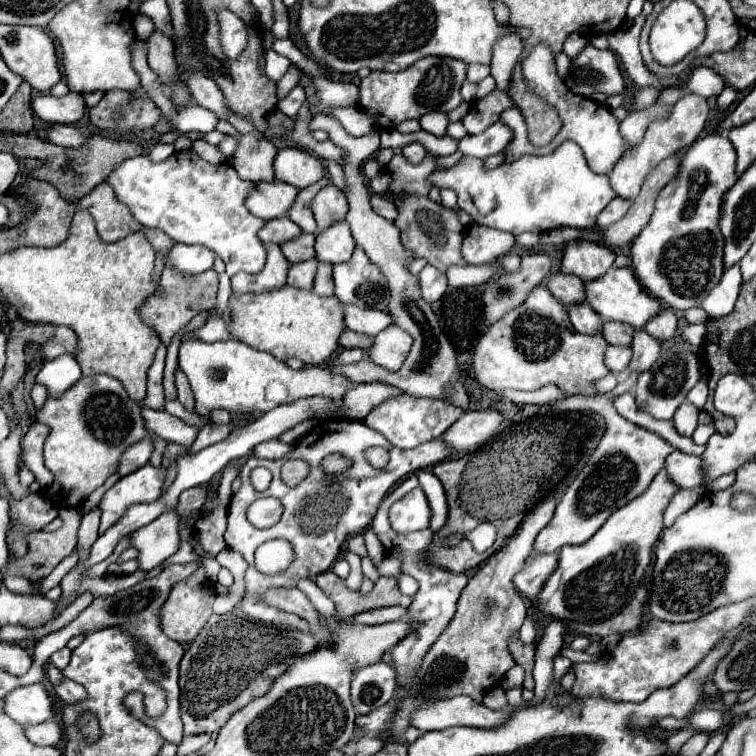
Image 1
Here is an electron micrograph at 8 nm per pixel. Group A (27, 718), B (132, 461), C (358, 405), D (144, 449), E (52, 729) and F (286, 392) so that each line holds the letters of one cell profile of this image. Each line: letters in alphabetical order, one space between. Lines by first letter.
A
B D
C
E
F

